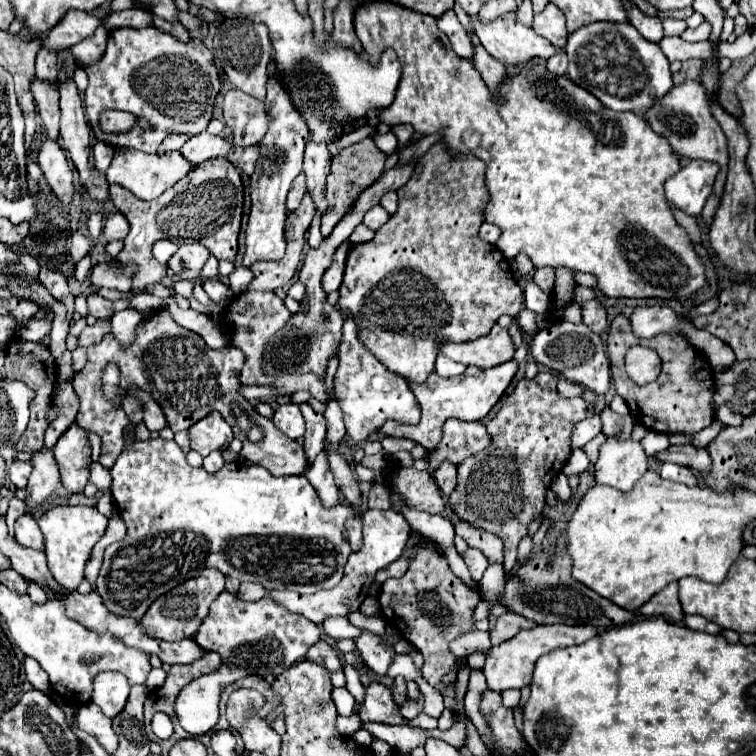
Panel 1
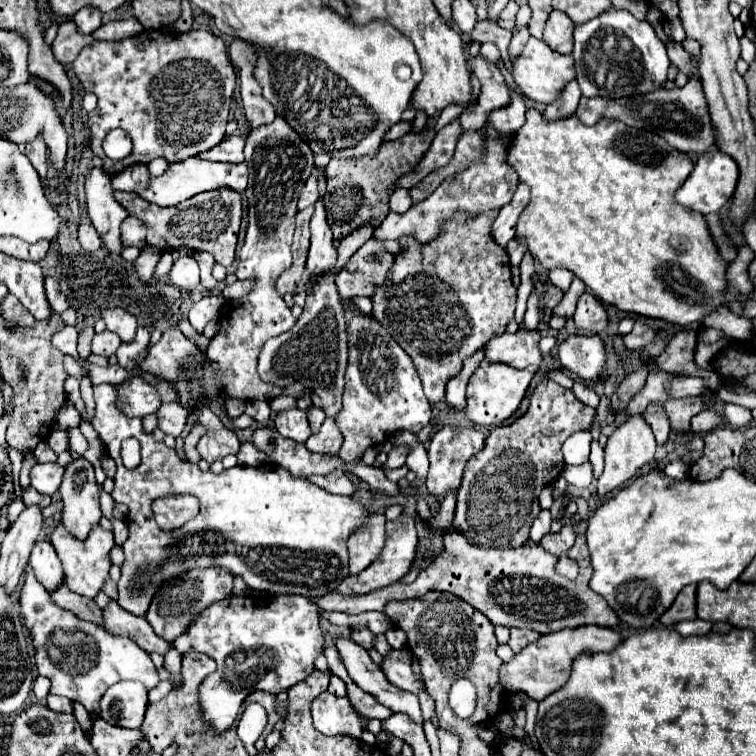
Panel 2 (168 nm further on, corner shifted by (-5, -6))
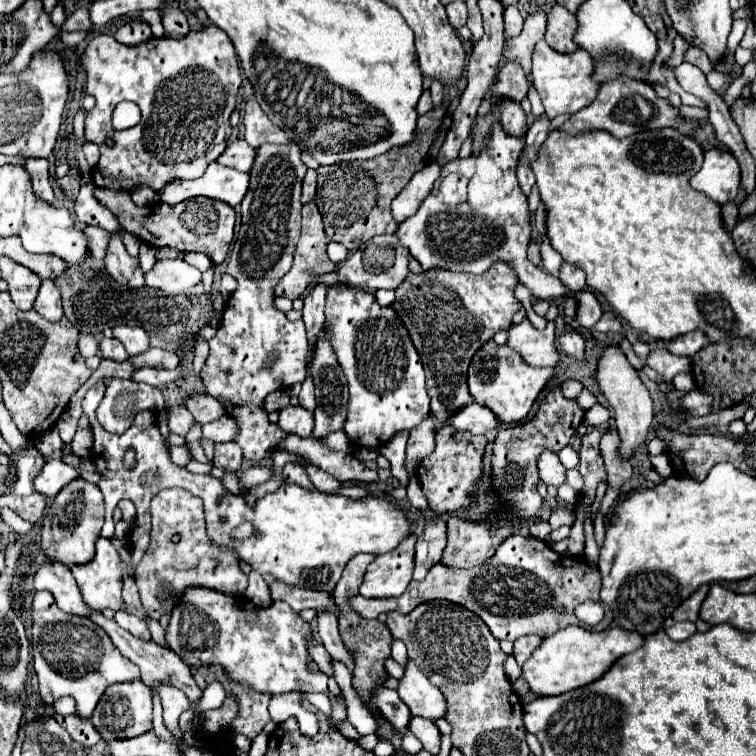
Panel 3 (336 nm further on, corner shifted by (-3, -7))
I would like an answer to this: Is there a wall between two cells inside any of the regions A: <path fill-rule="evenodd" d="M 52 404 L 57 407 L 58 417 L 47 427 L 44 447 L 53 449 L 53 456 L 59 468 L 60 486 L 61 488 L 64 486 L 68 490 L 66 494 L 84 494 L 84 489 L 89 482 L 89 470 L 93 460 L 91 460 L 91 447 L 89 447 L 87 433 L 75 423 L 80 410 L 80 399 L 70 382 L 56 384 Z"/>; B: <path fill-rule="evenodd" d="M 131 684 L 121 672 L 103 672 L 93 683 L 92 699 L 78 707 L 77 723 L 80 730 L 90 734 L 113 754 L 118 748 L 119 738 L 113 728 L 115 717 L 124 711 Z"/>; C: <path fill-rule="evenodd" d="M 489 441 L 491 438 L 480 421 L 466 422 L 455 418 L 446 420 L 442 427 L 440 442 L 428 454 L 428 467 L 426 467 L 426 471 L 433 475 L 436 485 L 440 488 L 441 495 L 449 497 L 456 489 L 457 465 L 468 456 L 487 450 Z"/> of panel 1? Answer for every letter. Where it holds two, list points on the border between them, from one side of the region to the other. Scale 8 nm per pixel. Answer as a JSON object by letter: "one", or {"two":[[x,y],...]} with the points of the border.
{"A":{"two":[[74,422],[60,436],[54,448]]},"B":{"two":[[91,701],[102,712],[113,720]]},"C":{"two":[[456,465],[445,462],[434,475]]}}

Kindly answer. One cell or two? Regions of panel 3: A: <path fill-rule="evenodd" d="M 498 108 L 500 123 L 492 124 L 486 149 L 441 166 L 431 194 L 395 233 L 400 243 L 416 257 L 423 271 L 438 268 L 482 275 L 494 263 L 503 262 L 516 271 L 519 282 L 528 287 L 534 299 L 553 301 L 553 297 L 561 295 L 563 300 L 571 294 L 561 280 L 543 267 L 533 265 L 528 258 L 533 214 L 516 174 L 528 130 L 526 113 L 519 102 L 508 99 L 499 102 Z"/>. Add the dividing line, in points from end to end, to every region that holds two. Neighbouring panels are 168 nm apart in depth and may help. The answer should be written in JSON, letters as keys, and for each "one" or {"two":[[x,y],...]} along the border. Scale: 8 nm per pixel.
{"A":{"two":[[500,123],[508,134],[523,136]]}}

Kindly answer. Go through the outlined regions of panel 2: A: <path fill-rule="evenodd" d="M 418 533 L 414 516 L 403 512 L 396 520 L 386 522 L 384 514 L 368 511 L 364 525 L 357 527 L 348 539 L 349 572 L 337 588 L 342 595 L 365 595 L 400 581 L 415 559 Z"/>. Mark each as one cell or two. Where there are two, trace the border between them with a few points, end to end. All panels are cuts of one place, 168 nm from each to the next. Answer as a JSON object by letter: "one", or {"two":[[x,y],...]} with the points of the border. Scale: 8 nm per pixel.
{"A":{"two":[[386,522],[384,524],[384,542],[378,555],[359,573],[350,575]]}}

